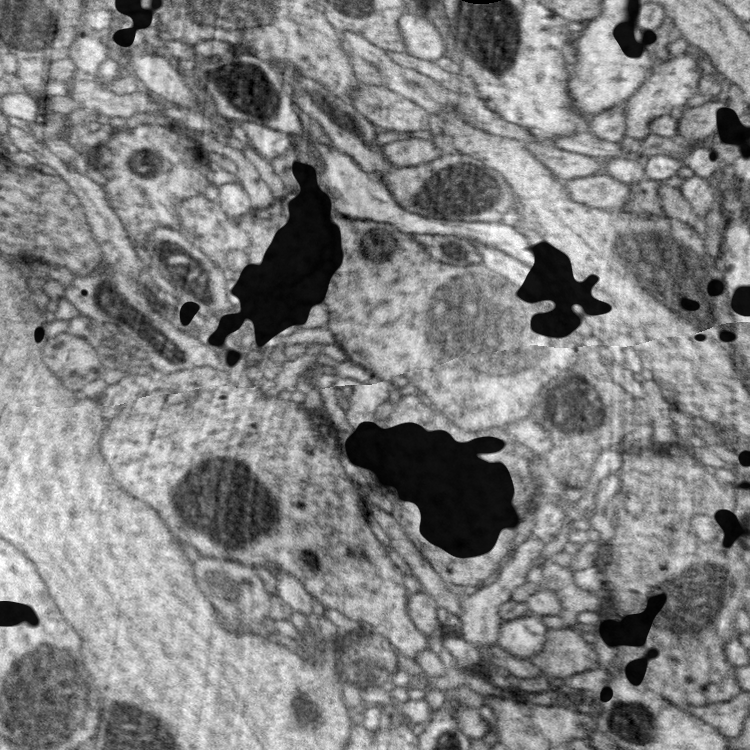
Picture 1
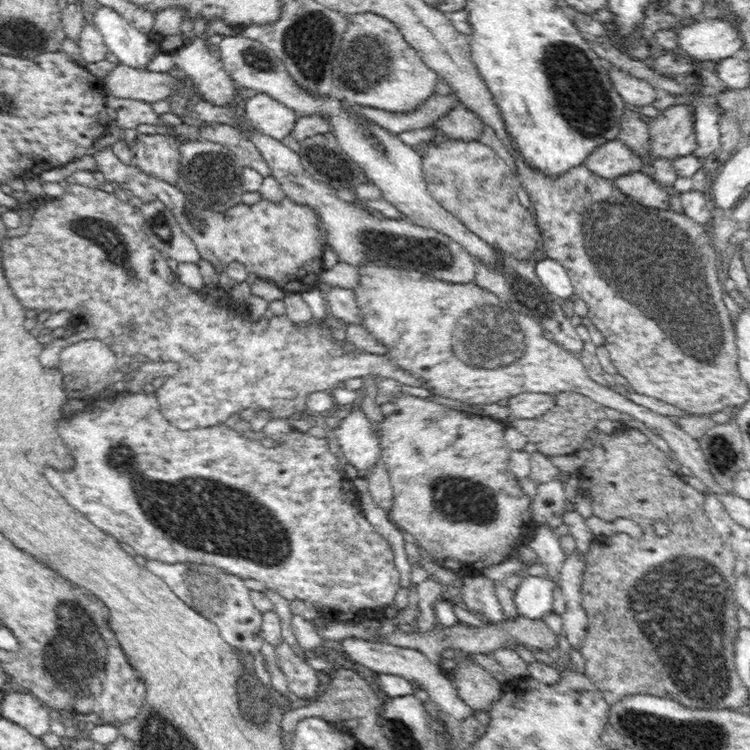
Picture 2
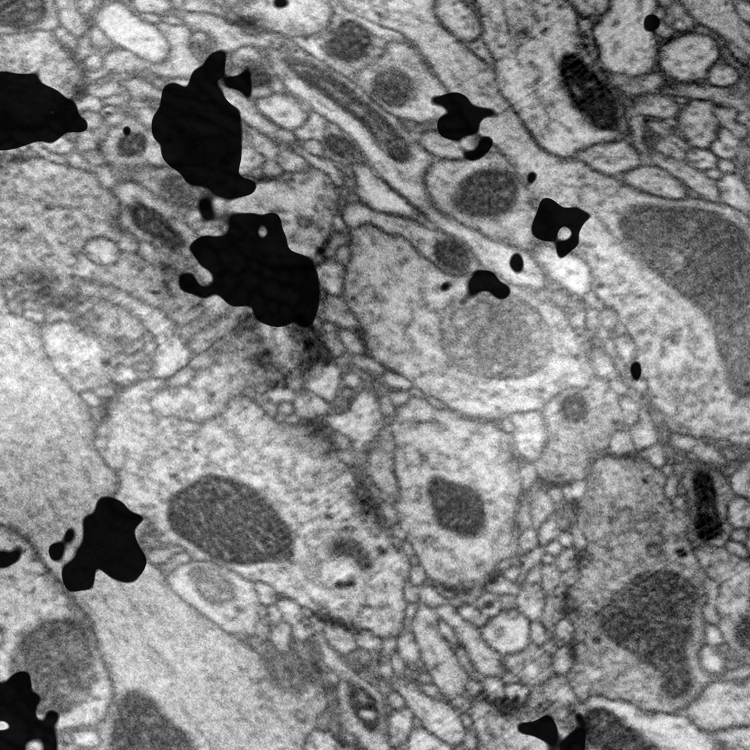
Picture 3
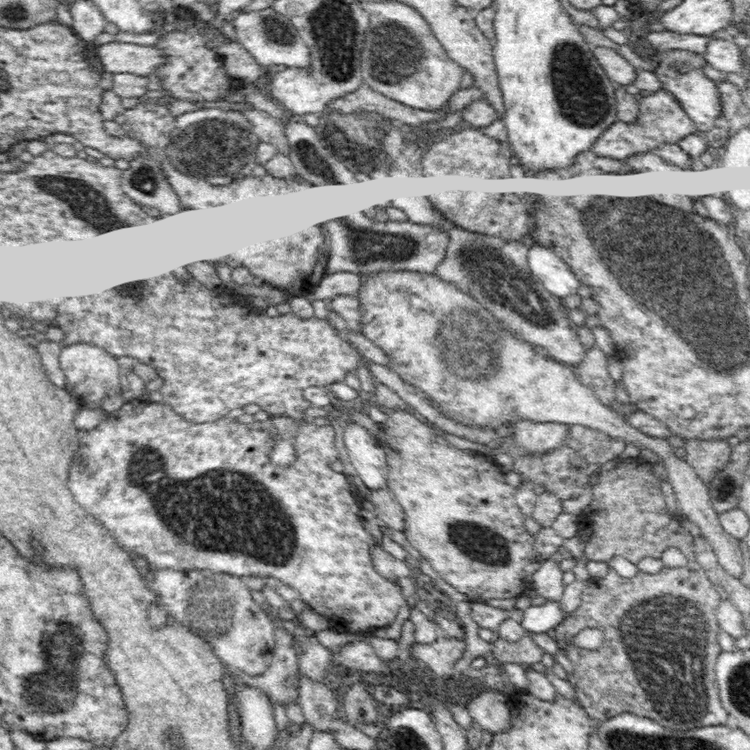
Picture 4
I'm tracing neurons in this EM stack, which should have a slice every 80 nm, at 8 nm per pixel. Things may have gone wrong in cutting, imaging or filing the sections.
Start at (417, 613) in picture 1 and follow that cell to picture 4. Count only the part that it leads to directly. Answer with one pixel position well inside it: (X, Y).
(492, 710)

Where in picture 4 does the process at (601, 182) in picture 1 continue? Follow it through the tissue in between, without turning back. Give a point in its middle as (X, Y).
(648, 163)

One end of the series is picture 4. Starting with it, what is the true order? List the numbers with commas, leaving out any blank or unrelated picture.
4, 2, 3, 1

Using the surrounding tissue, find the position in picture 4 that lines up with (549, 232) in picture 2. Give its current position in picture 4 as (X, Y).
(544, 224)

